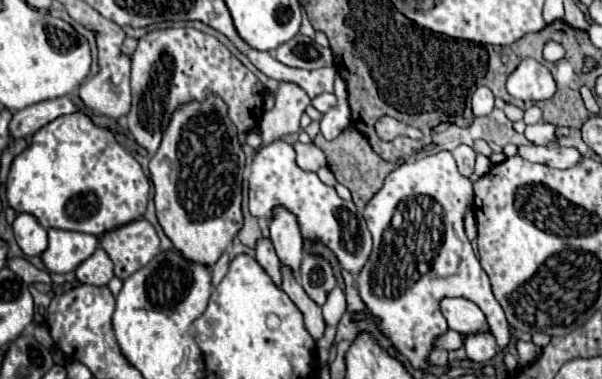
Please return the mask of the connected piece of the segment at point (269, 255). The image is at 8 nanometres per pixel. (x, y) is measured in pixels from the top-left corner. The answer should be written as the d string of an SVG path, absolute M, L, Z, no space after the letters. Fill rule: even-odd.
M260 237L256 241L256 261L266 269L266 273L274 279L274 283L280 285L280 279L278 279L278 267L280 267L280 259L274 251L274 245L268 237Z

